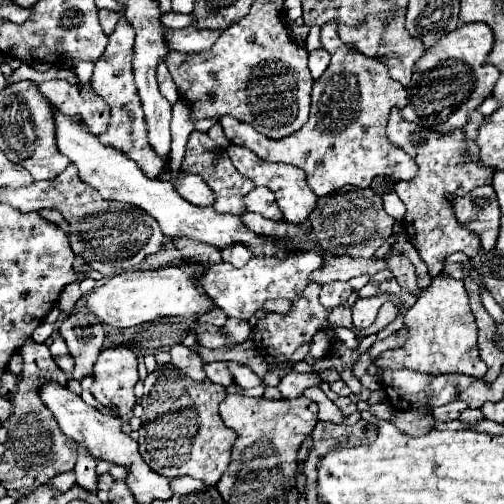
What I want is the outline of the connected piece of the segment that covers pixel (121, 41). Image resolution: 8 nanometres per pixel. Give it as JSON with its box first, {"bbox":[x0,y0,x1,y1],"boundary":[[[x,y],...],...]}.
{"bbox":[91,17,165,179],"boundary":[[[121,17],[115,31],[109,35],[107,49],[95,61],[95,71],[93,71],[91,85],[93,85],[95,93],[101,95],[107,101],[107,105],[111,107],[111,125],[109,125],[107,133],[99,135],[101,143],[125,151],[125,155],[131,157],[143,169],[143,173],[153,179],[153,177],[159,175],[159,171],[165,169],[165,159],[159,157],[151,149],[151,145],[147,145],[147,121],[143,117],[143,107],[141,107],[141,101],[139,101],[139,93],[135,89],[132,71],[131,51],[133,51],[133,39],[135,39],[135,31],[127,23],[127,19]]]}

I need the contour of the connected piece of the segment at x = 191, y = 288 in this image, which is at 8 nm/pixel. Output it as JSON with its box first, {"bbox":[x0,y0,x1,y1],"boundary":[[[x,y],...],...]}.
{"bbox":[85,265,213,327],"boundary":[[[165,265],[159,269],[131,269],[123,271],[111,279],[107,279],[101,287],[93,289],[89,295],[85,295],[85,307],[99,317],[101,323],[107,323],[111,327],[135,327],[145,321],[155,321],[159,317],[167,315],[201,315],[213,307],[211,299],[203,295],[193,279],[177,269],[175,265]]]}

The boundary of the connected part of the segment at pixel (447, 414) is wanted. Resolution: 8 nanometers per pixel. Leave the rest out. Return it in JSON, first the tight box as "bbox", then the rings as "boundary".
{"bbox":[431,401,467,421],"boundary":[[[453,401],[453,403],[447,403],[443,407],[434,407],[431,413],[437,421],[453,421],[461,415],[463,409],[467,409],[465,401]]]}

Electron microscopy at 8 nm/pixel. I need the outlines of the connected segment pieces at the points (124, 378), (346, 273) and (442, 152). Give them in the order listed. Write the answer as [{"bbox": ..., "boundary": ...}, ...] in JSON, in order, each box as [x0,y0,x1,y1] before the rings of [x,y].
[{"bbox":[91,343,139,421],"boundary":[[[125,343],[117,347],[103,349],[93,369],[93,387],[91,395],[107,407],[117,407],[119,415],[129,421],[131,409],[135,405],[133,387],[139,381],[137,373],[137,355]]]},{"bbox":[311,253,387,283],"boundary":[[[327,253],[323,255],[323,269],[315,271],[311,275],[311,281],[317,283],[331,283],[331,281],[349,281],[351,277],[361,277],[361,275],[377,275],[379,271],[387,269],[387,261],[385,259],[351,259],[347,255],[341,257],[333,257]]]},{"bbox":[371,109,495,277],"boundary":[[[399,109],[397,113],[391,113],[391,119],[387,123],[387,139],[409,153],[413,159],[417,159],[419,173],[417,179],[413,179],[411,183],[397,181],[395,185],[387,185],[387,177],[375,177],[371,189],[377,193],[397,193],[399,199],[405,203],[407,213],[403,219],[403,227],[419,257],[425,261],[429,275],[437,277],[445,267],[445,257],[455,251],[461,251],[473,259],[481,249],[479,237],[457,221],[451,199],[467,195],[475,187],[489,185],[493,181],[495,171],[479,165],[479,159],[473,159],[467,165],[461,163],[461,153],[467,149],[473,153],[473,157],[479,157],[479,147],[475,145],[475,141],[467,141],[463,129],[453,129],[451,133],[419,129],[419,125],[415,125],[413,121],[405,121]]]}]

